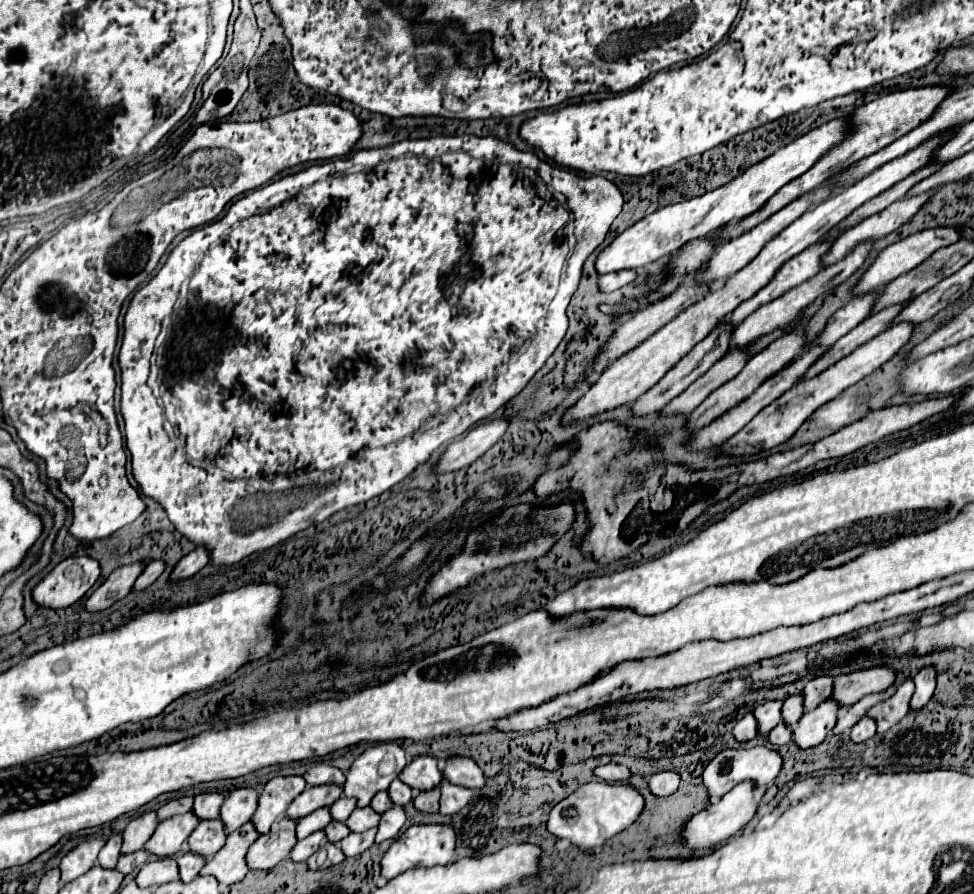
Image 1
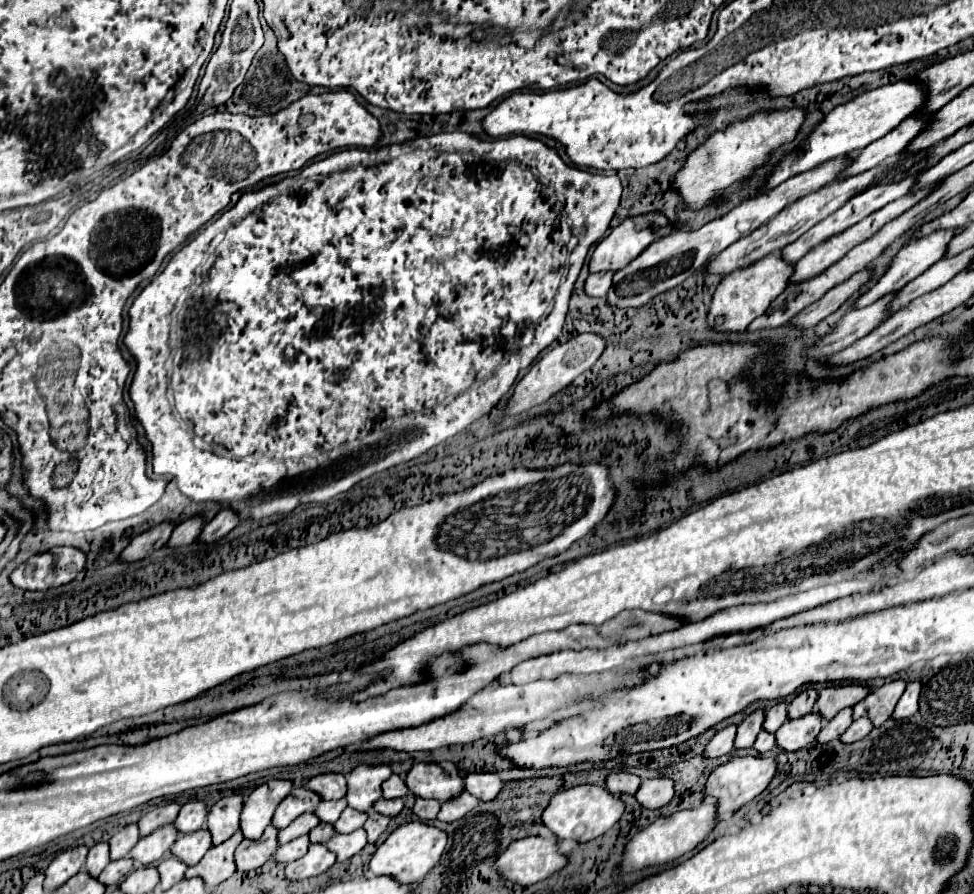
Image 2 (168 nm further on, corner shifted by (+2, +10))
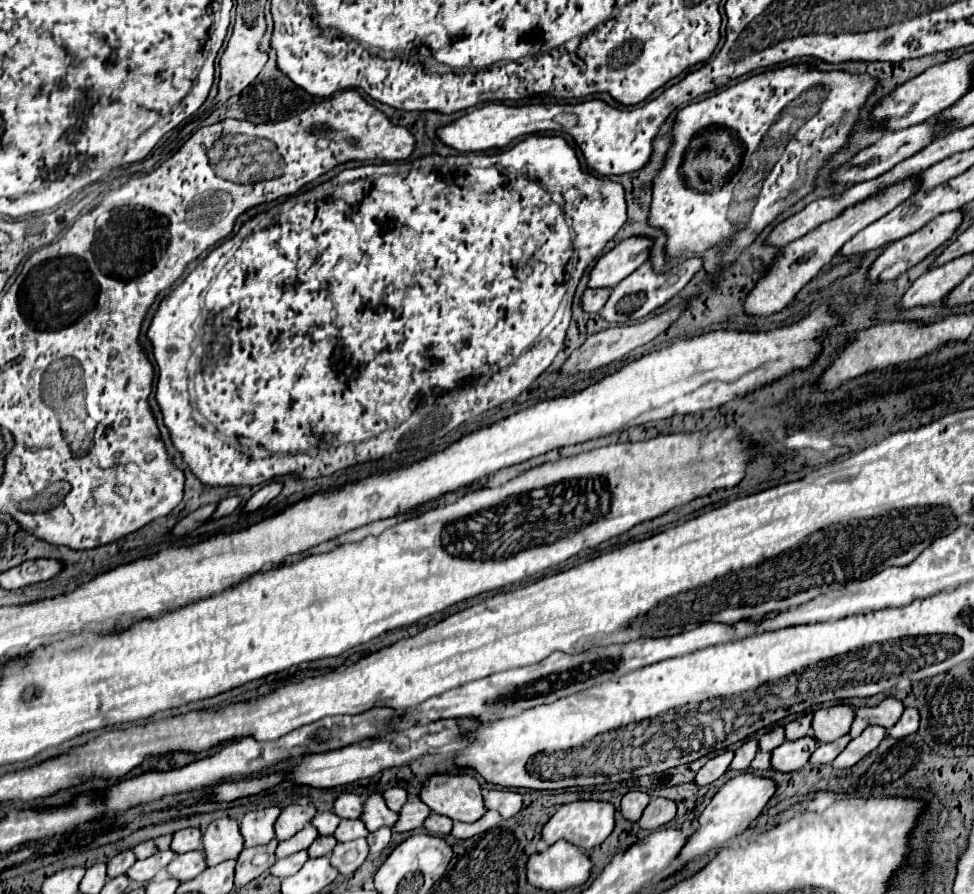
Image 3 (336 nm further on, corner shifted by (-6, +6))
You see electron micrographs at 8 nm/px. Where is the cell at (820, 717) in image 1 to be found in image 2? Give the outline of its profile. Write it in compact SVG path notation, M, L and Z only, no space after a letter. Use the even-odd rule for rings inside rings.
M817 711L807 713L805 717L799 717L799 719L785 721L775 733L777 745L785 751L797 751L815 741L815 737L821 731L821 723L823 723L823 717Z

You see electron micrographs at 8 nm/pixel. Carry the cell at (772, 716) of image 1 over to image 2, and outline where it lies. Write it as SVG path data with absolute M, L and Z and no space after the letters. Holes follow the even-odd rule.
M757 709L751 715L745 717L745 721L739 725L737 729L737 737L735 737L735 747L743 749L743 747L751 747L759 735L759 731L763 729L763 721L765 721L765 711Z

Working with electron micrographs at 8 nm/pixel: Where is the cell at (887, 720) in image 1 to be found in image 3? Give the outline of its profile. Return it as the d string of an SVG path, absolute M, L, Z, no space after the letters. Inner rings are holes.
M887 697L875 707L861 707L855 711L855 719L849 735L855 739L869 725L881 725L885 729L891 729L899 721L901 713L903 713L903 705L899 699L893 697Z

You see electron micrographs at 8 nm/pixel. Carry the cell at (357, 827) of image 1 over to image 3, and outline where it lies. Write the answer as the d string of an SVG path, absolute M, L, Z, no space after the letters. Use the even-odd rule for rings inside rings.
M341 819L337 831L333 833L333 837L339 841L339 843L345 843L345 841L353 841L357 837L367 837L369 831L365 829L363 821L349 821L349 819Z

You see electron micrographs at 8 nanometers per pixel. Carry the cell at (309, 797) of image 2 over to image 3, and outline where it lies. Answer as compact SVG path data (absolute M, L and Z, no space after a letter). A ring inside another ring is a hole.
M293 803L281 811L281 815L275 821L275 835L277 841L285 841L293 837L297 831L301 831L311 817L315 815L315 807L309 803Z

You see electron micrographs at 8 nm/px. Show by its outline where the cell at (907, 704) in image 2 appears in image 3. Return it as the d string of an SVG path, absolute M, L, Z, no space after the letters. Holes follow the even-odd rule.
M907 707L907 709L903 711L901 719L889 729L889 737L893 737L893 739L903 739L903 737L915 733L917 727L919 727L919 713L917 713L915 709Z

